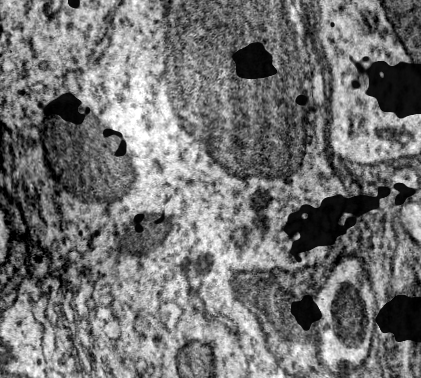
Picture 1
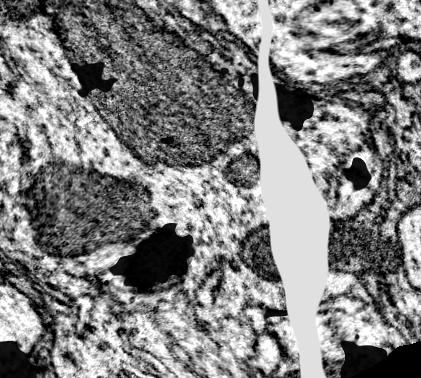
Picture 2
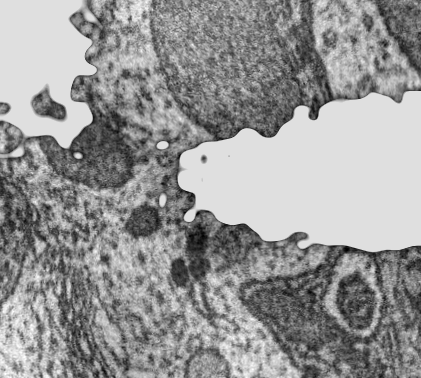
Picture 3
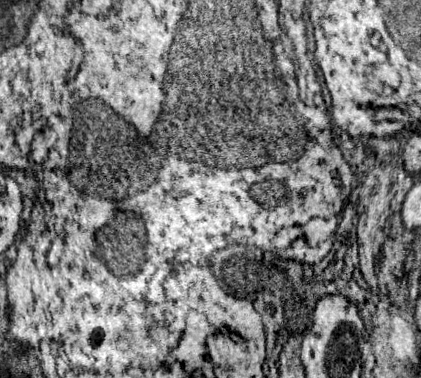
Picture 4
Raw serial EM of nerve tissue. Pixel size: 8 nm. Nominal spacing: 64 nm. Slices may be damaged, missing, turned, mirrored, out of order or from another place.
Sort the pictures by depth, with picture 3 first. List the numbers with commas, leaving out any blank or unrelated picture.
3, 1, 2, 4

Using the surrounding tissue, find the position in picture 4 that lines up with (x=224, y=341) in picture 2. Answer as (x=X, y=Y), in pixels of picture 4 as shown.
(x=161, y=335)

